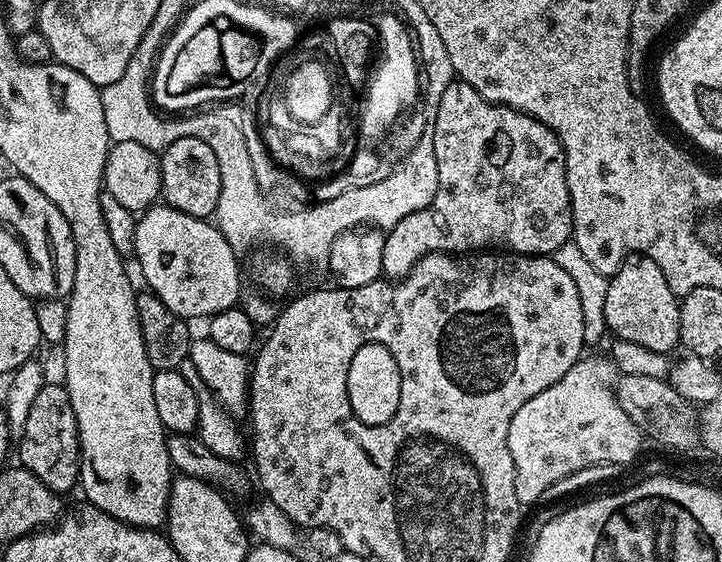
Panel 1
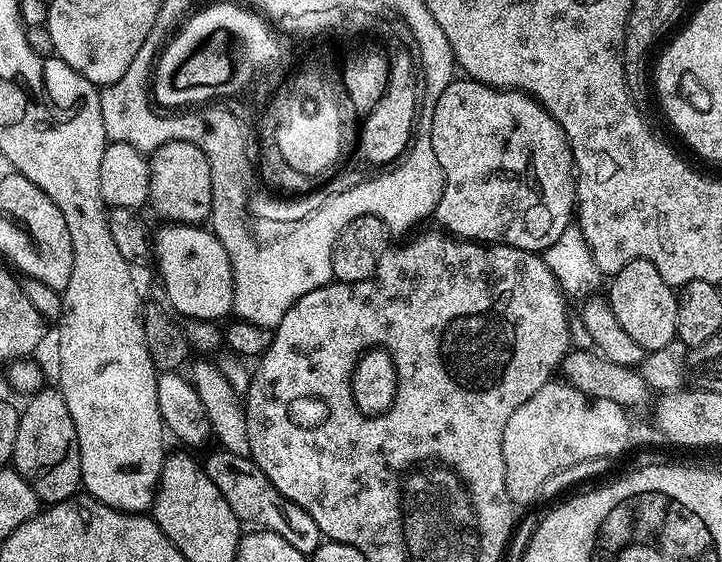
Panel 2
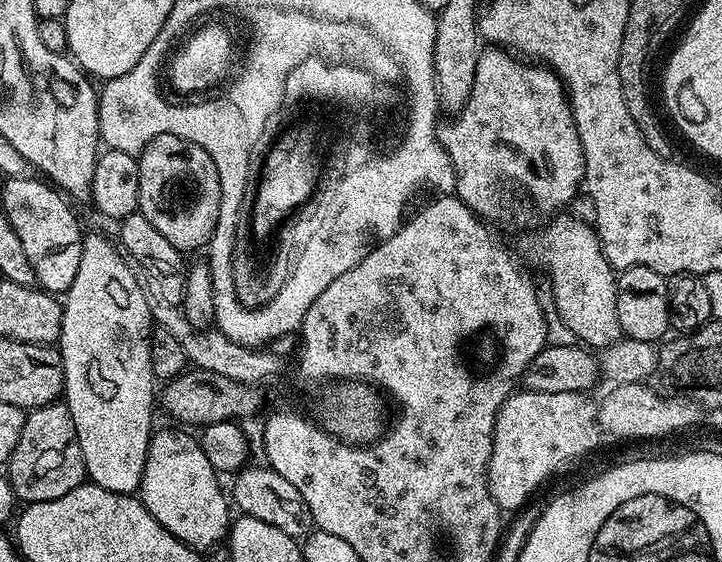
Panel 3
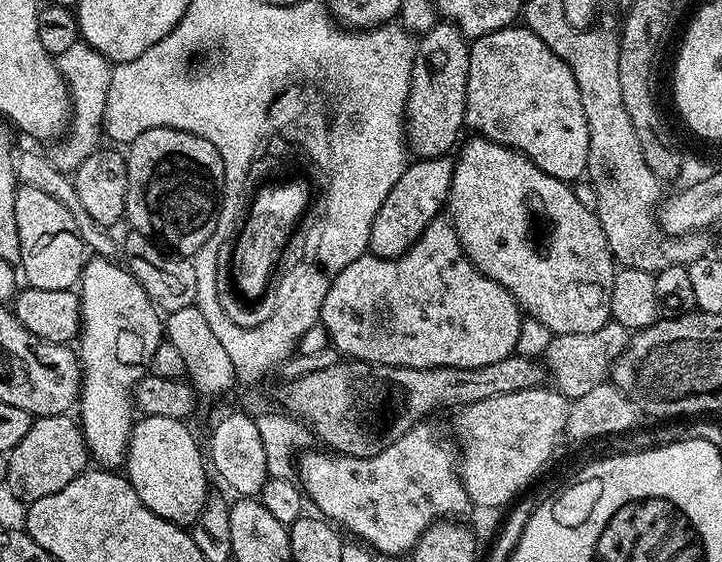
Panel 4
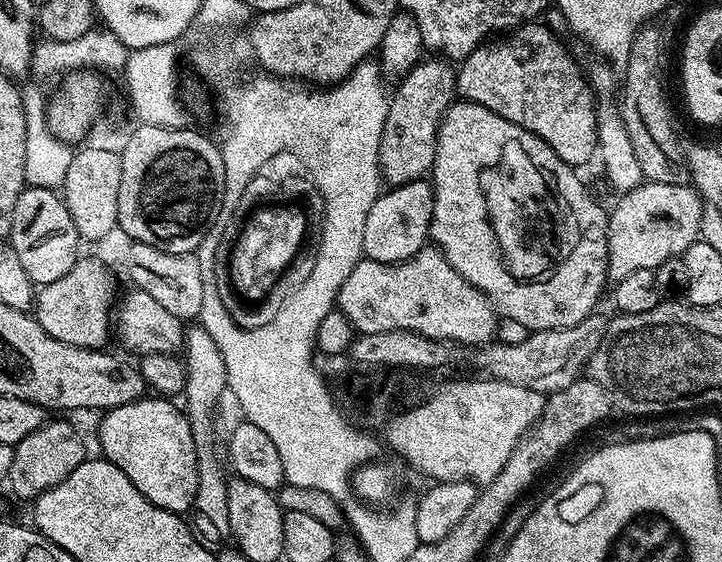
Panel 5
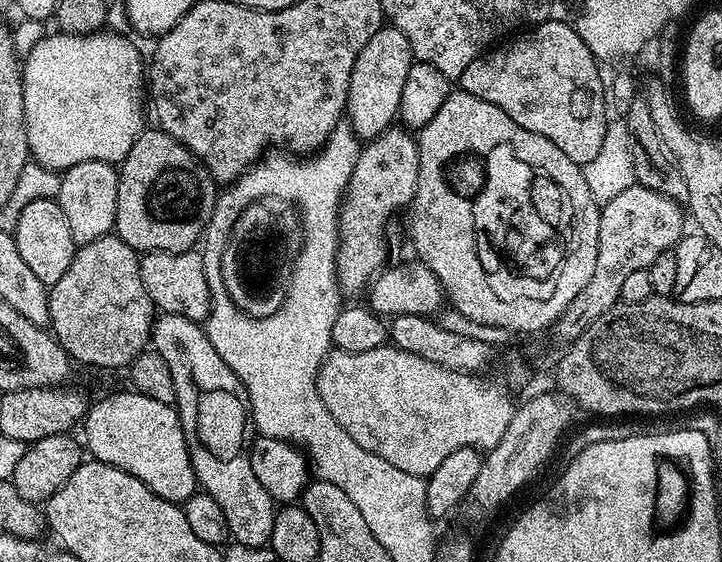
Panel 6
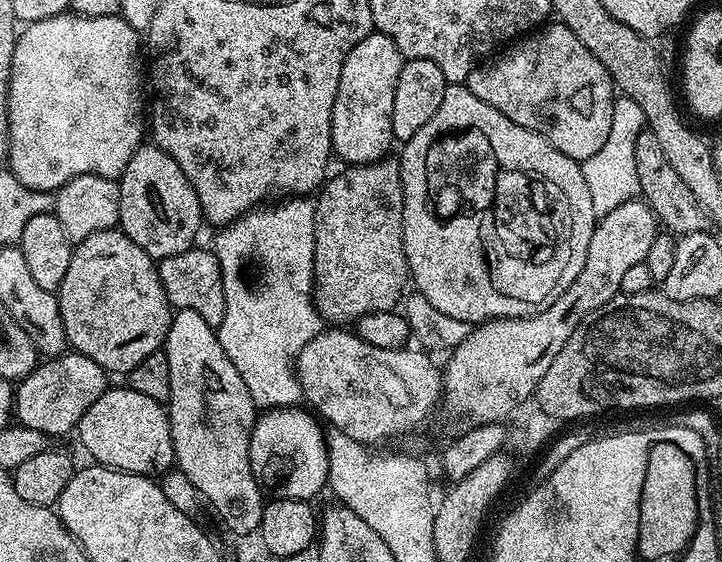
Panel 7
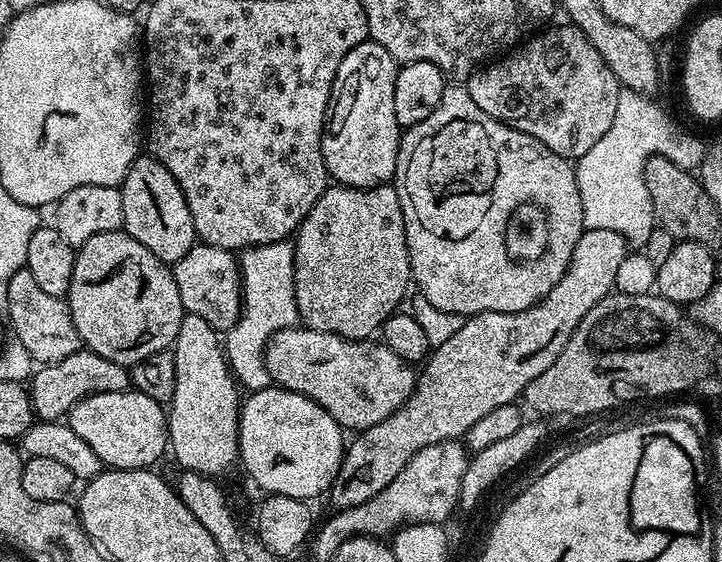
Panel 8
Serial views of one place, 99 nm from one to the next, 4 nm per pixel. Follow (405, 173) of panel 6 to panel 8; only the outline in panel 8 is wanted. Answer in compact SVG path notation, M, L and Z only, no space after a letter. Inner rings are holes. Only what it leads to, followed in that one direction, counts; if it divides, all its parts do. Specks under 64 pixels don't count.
M391 183L373 188L329 186L296 229L292 253L294 298L305 328L338 334L343 340L367 340L381 331L384 323L401 307L400 303L405 303L409 295L412 271L406 246L402 202Z

